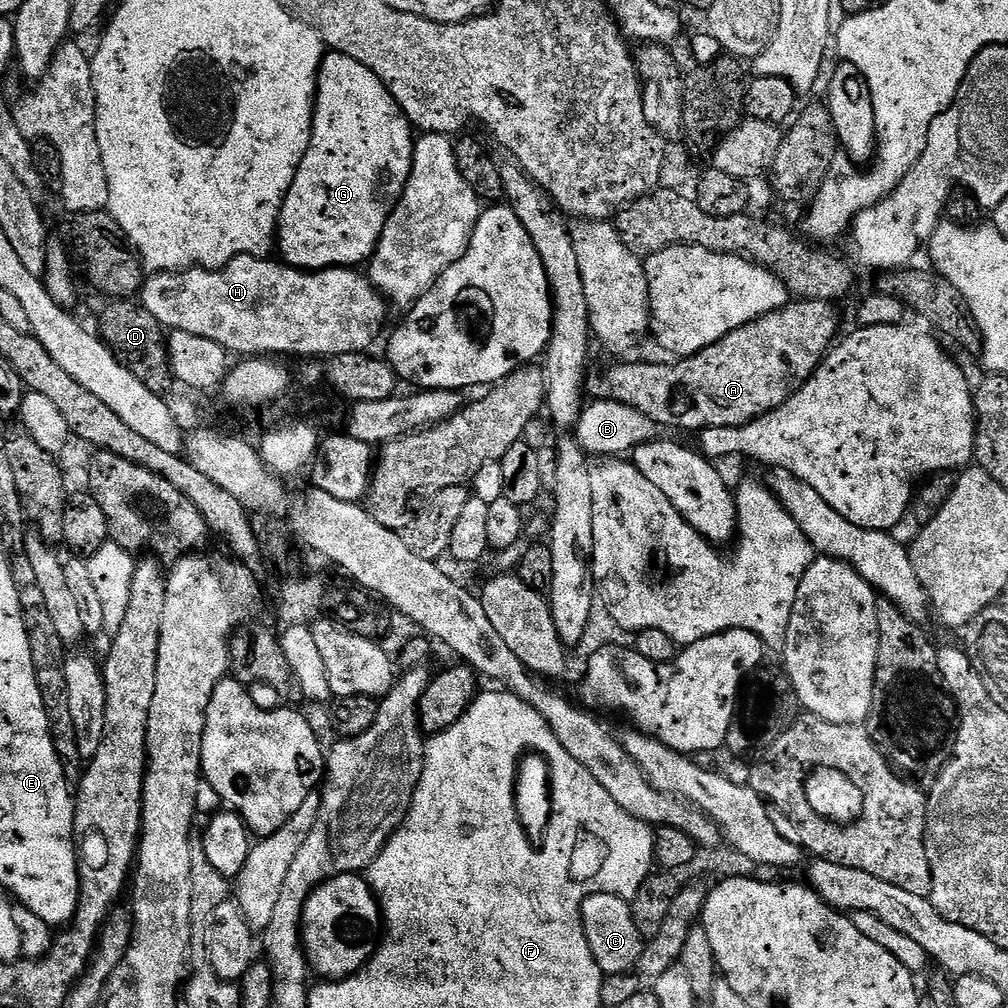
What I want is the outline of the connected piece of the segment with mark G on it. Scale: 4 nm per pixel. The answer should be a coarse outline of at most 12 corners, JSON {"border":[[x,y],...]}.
{"border":[[320,63],[279,259],[363,265],[404,192],[412,123],[378,74]]}

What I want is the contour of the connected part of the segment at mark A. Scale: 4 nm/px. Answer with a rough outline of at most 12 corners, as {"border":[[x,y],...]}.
{"border":[[796,298],[676,364],[616,364],[593,397],[699,433],[785,404],[840,328]]}

